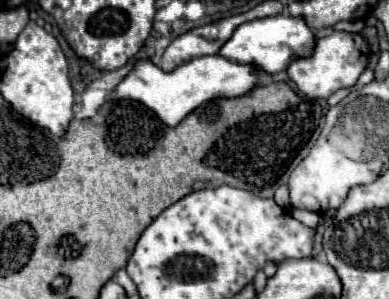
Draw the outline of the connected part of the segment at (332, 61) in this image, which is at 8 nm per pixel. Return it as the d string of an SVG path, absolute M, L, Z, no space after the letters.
M334 32L328 38L320 38L316 42L316 50L310 58L296 58L288 66L288 76L294 80L298 90L306 94L308 98L320 98L326 100L330 94L334 94L340 88L354 86L360 78L360 74L366 70L370 58L370 46L360 34L350 32Z

